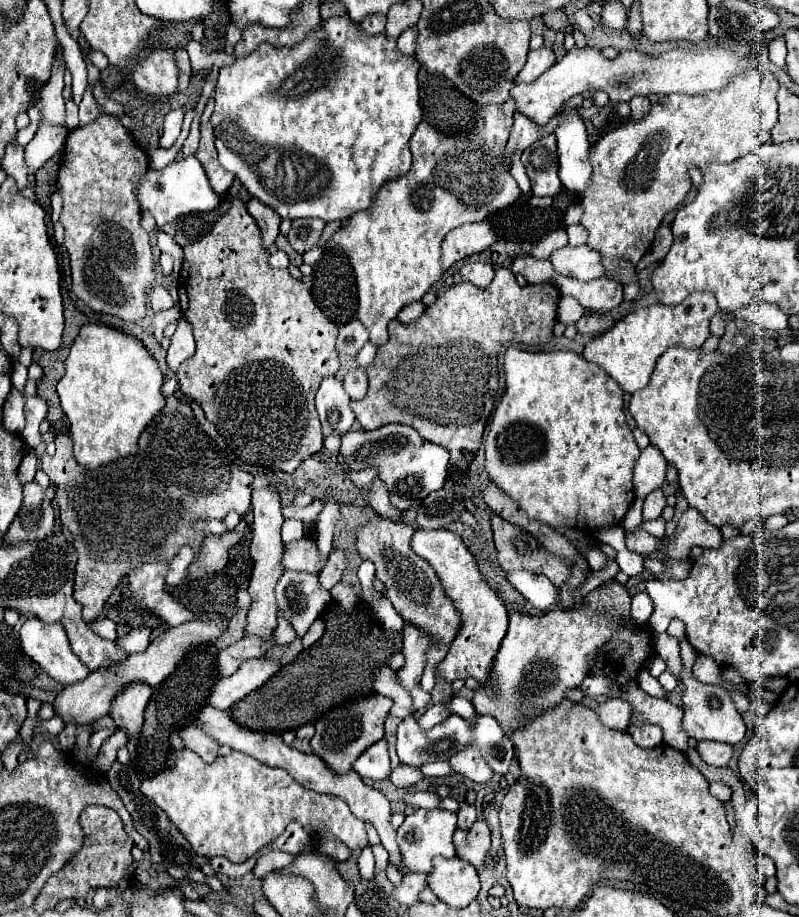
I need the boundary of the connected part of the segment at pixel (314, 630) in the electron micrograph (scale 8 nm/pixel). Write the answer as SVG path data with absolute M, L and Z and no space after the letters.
M318 619L318 621L308 629L308 633L302 637L302 647L308 649L312 643L316 643L316 641L320 639L322 633L324 633L324 623L322 623L322 619Z

